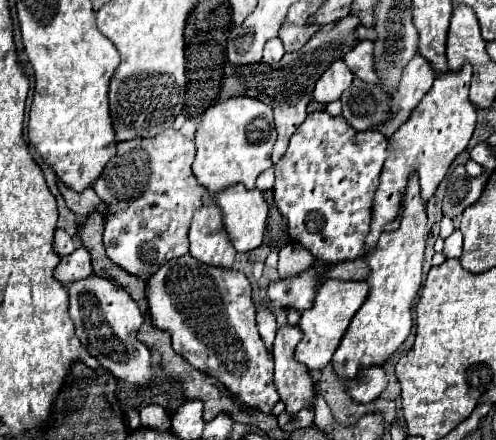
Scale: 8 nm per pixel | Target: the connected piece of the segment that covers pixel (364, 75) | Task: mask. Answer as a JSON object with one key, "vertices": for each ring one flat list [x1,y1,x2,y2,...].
{"vertices":[[362,40,354,50,348,52,348,56,344,56,344,62,354,72,356,78,374,82,374,84,382,82,374,68,374,42,372,40]]}

